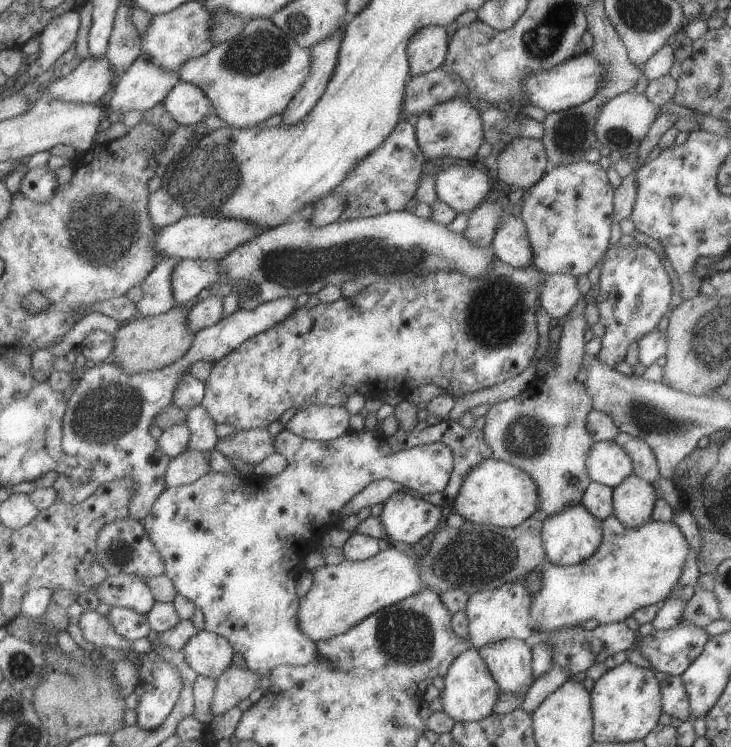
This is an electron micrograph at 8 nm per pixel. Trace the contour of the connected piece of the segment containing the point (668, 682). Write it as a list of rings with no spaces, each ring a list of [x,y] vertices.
[[[667,675],[660,682],[662,711],[670,718],[689,721],[692,718],[688,705],[688,698],[680,676]]]

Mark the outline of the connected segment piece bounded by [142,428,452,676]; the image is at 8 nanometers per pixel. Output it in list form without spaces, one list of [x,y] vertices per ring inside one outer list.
[[[286,428],[276,436],[277,451],[288,460],[288,465],[283,472],[272,477],[245,477],[239,473],[226,475],[210,470],[193,484],[166,488],[150,510],[150,514],[146,516],[145,520],[142,520],[147,534],[162,554],[162,559],[166,564],[165,574],[175,583],[178,594],[191,599],[196,606],[203,610],[207,621],[206,629],[230,640],[234,649],[243,654],[247,664],[255,672],[260,672],[265,676],[272,672],[274,668],[281,666],[306,665],[313,661],[325,662],[325,659],[318,652],[318,643],[311,640],[311,637],[299,628],[298,612],[299,607],[301,607],[301,597],[297,596],[297,578],[305,569],[308,554],[320,548],[326,531],[339,527],[340,522],[336,519],[336,515],[342,512],[342,509],[356,494],[363,492],[372,482],[381,479],[391,479],[396,483],[401,483],[407,487],[407,490],[417,496],[441,492],[447,486],[452,473],[452,452],[447,445],[443,443],[421,443],[416,445],[415,448],[394,455],[386,455],[381,452],[383,439],[379,438],[379,434],[379,430],[366,432],[361,430],[360,432],[344,433],[337,440],[312,441],[296,435]]]

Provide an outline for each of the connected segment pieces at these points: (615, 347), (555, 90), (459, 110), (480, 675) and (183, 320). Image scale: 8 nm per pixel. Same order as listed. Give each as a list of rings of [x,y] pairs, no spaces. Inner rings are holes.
[[[619,242],[609,246],[604,252],[598,295],[594,298],[598,308],[598,321],[605,328],[600,338],[597,360],[614,368],[625,358],[627,346],[633,340],[639,340],[646,332],[654,329],[665,311],[671,298],[671,284],[659,258],[645,245],[620,246]]]
[[[587,51],[534,75],[527,75],[523,81],[524,91],[530,104],[546,113],[564,111],[591,100],[604,79],[602,69],[603,65]]]
[[[462,96],[451,97],[436,104],[431,110],[415,117],[413,123],[419,148],[426,153],[428,160],[443,156],[469,160],[475,156],[475,151],[484,141],[479,109]]]
[[[469,646],[450,664],[450,668],[444,676],[443,691],[440,692],[439,696],[442,700],[442,710],[449,718],[454,721],[470,723],[477,722],[493,713],[492,708],[499,691],[501,690],[493,675],[488,671],[478,649]]]
[[[172,308],[166,313],[147,313],[140,318],[120,325],[115,332],[115,348],[112,361],[129,373],[140,373],[165,368],[181,360],[193,346],[195,335],[190,329],[190,310]]]

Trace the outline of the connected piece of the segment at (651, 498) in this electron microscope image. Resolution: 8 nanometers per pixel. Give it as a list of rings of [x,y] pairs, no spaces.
[[[633,474],[612,488],[612,515],[627,528],[652,520],[656,493],[653,487]]]

